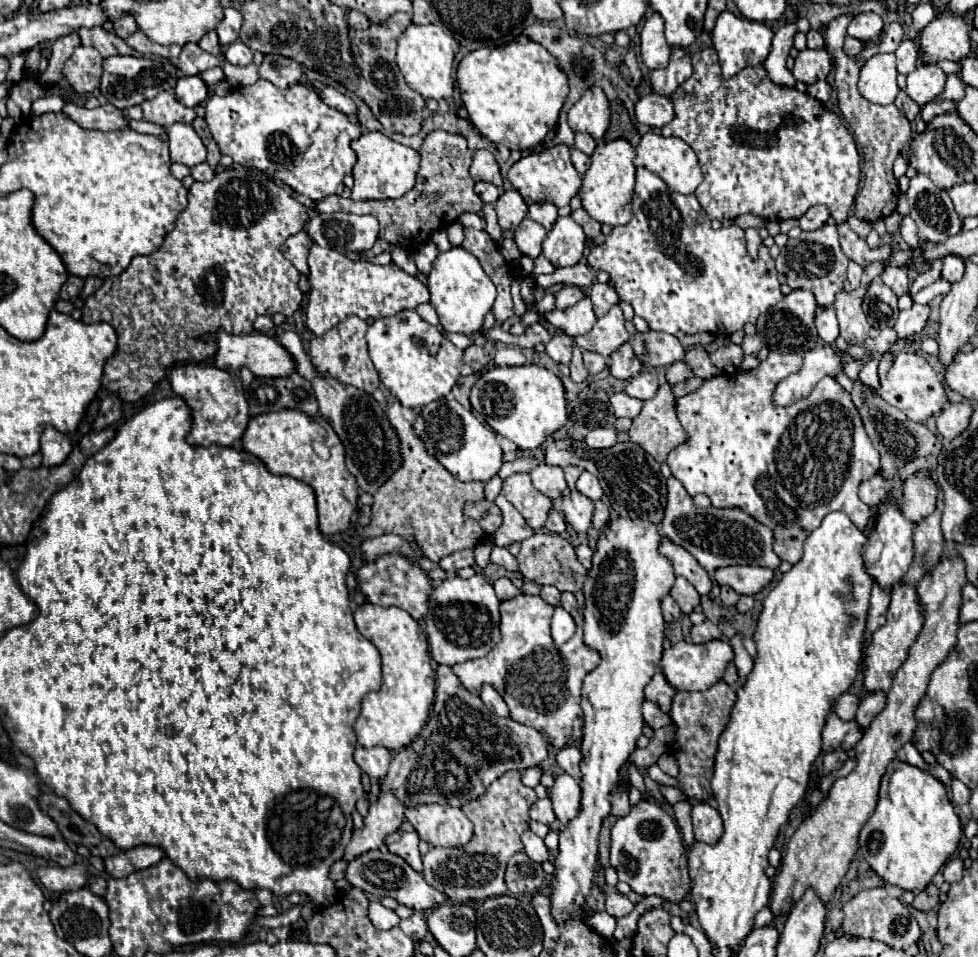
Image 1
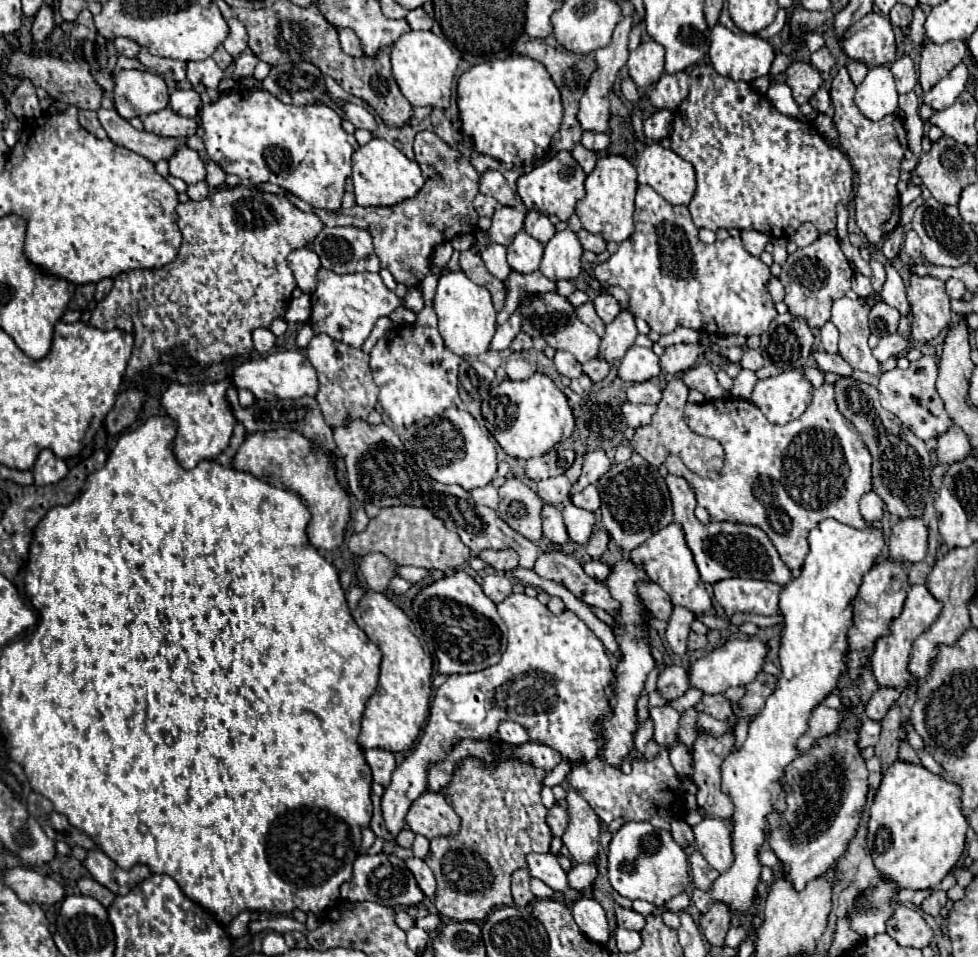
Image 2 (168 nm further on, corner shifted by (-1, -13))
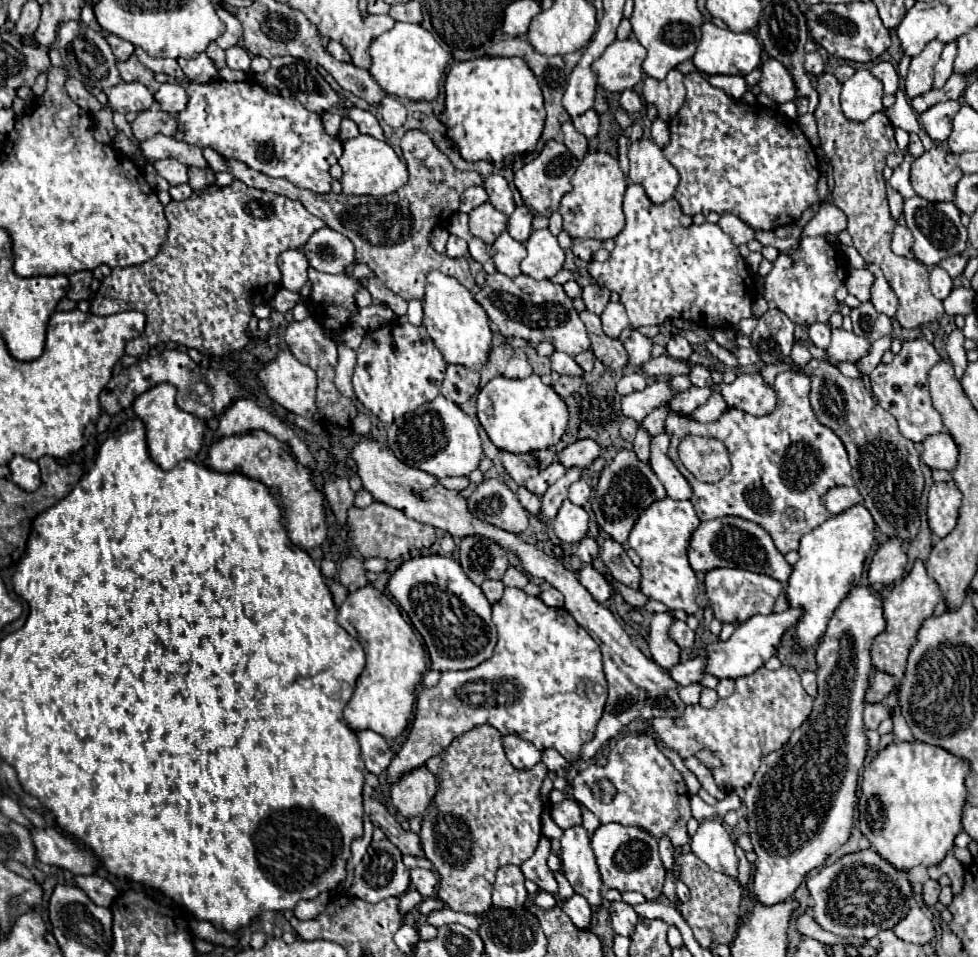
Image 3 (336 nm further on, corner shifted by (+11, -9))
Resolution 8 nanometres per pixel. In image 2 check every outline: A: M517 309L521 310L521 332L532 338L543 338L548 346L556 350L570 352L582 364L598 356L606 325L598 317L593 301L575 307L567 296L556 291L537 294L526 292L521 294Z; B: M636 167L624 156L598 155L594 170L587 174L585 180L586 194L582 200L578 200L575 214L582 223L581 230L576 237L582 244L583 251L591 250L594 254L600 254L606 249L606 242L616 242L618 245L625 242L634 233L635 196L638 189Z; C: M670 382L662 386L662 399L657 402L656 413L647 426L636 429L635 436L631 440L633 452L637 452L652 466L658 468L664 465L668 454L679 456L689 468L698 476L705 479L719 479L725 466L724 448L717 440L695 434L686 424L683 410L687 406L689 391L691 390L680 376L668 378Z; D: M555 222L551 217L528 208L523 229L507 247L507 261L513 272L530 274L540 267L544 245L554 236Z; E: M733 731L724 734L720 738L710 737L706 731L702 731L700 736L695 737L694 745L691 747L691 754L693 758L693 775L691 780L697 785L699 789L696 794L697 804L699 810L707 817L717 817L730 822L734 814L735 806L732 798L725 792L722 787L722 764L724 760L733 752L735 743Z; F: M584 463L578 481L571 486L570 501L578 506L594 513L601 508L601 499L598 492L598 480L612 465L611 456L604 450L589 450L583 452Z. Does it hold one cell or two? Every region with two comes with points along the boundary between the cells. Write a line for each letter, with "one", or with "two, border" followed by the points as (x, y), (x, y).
A: two, border (575, 307), (575, 313), (600, 337)
B: two, border (583, 227), (591, 233), (599, 234), (605, 242)
C: one
D: two, border (522, 229), (533, 237), (543, 245)
E: one
F: two, border (596, 485), (587, 485), (570, 498)

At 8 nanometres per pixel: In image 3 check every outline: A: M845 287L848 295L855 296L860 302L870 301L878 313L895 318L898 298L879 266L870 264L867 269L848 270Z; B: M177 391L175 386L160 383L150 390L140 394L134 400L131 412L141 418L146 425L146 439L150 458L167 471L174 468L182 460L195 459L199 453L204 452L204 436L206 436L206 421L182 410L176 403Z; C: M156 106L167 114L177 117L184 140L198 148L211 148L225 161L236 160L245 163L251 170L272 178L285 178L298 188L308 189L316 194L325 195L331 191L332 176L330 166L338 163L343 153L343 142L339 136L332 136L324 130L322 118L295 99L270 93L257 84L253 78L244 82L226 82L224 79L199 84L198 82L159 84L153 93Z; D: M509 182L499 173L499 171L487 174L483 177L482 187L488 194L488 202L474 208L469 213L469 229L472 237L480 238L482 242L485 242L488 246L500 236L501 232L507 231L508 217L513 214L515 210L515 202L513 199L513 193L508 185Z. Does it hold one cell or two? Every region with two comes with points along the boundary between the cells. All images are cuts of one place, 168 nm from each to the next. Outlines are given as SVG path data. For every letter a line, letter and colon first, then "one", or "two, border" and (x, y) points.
A: two, border (866, 269), (873, 275), (869, 300)
B: one
C: two, border (186, 84), (185, 88), (188, 98), (186, 105), (177, 116)
D: two, border (489, 200), (498, 210), (508, 216)

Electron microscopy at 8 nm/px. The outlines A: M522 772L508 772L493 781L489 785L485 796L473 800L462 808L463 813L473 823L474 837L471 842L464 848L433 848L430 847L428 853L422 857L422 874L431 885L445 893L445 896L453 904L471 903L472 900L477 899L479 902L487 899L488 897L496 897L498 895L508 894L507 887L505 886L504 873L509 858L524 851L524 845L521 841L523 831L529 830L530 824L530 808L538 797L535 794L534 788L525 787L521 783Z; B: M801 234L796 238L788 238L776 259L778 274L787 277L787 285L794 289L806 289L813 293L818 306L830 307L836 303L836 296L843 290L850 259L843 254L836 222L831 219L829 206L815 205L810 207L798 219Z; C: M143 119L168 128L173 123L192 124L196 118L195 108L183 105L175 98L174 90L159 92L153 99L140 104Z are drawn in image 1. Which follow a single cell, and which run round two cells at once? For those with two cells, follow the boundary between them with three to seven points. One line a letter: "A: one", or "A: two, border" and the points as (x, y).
A: one
B: two, border (830, 219), (819, 228), (802, 232)
C: one

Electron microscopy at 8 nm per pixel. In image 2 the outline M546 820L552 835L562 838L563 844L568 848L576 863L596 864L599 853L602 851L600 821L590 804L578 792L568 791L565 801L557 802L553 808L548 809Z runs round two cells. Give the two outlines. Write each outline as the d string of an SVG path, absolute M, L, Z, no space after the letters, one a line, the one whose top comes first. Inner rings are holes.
M575 790L567 792L565 801L570 821L566 833L561 837L563 844L576 863L596 864L602 851L599 818L590 804Z
M557 802L553 808L549 808L546 820L552 830L553 836L564 836L570 821L567 802Z

